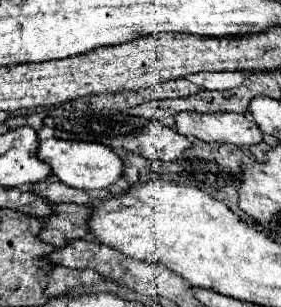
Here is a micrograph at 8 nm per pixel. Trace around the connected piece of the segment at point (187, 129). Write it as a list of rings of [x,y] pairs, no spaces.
[[[182,112],[176,116],[176,130],[190,140],[254,146],[264,140],[258,124],[242,114],[196,114]]]

